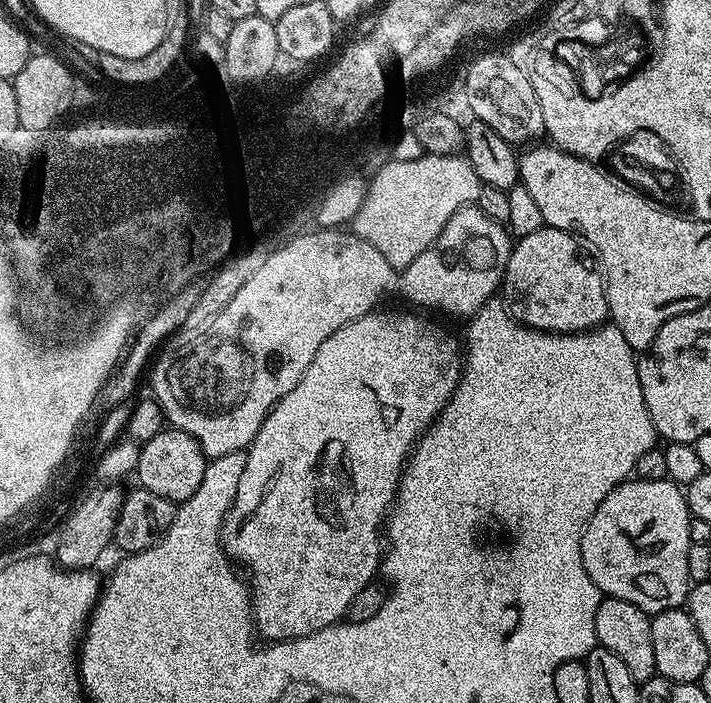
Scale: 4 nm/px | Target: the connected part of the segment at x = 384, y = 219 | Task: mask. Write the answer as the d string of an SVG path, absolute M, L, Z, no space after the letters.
M425 154L422 158L414 158L410 166L388 163L367 181L364 202L350 228L386 258L388 267L399 270L414 262L422 250L436 241L455 212L479 201L481 187L474 166L470 166L464 154Z

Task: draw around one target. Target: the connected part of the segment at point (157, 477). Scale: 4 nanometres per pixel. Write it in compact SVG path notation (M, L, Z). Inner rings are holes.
M171 426L165 427L154 438L140 445L138 464L134 476L139 487L150 490L150 494L158 494L158 498L166 498L177 506L184 503L202 486L202 474L206 470L208 460L200 443L190 434Z

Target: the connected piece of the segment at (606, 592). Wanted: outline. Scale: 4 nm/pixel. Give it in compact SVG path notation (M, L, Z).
M629 478L623 484L618 485L610 494L606 494L606 498L598 506L598 510L594 510L594 514L588 519L588 525L584 527L582 542L580 543L582 546L582 562L586 566L586 574L590 574L594 586L598 586L598 590L604 596L622 598L622 602L634 602L634 606L638 606L643 612L655 614L657 612L665 612L671 608L679 608L688 599L690 581L686 570L686 554L688 553L688 548L693 544L690 538L692 517L688 514L688 503L684 497L685 489L681 485L674 484L667 478L661 478L661 480L636 479Z

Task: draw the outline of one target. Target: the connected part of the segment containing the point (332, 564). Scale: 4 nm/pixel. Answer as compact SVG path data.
M380 311L367 312L362 318L342 326L342 330L334 330L334 334L330 334L330 338L326 338L326 342L318 346L318 354L314 354L314 362L310 362L306 374L302 374L302 382L298 382L298 386L294 386L290 394L286 394L274 405L246 449L246 470L242 470L244 480L238 482L238 494L232 503L232 510L228 513L224 527L220 529L220 543L228 553L229 560L241 569L248 568L246 576L250 581L250 616L254 621L255 631L257 628L265 636L265 641L297 640L341 623L347 617L348 607L350 602L354 602L354 597L377 579L376 571L379 568L381 571L382 568L382 529L395 501L400 475L404 472L404 466L412 454L412 449L416 447L417 440L436 421L442 409L452 401L452 395L460 381L461 341L459 344L454 337L448 336L446 329L439 328L434 321L424 317L427 315L419 311Z

